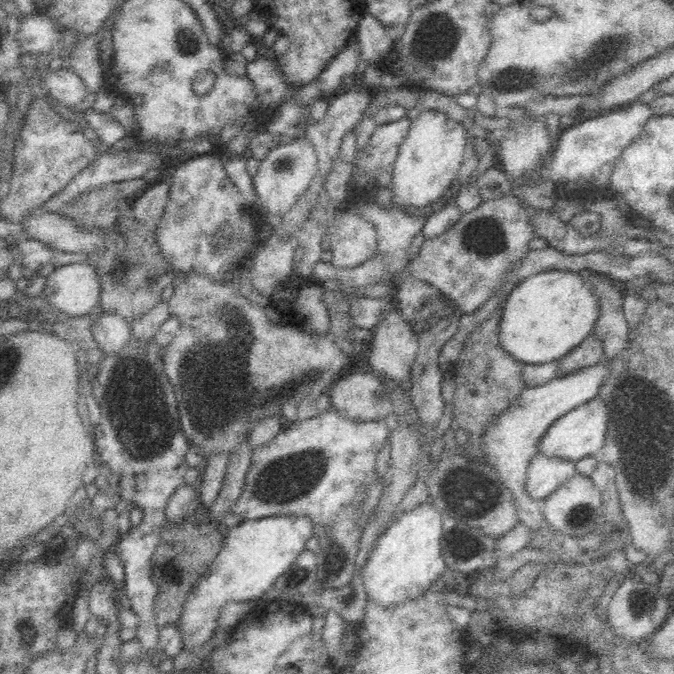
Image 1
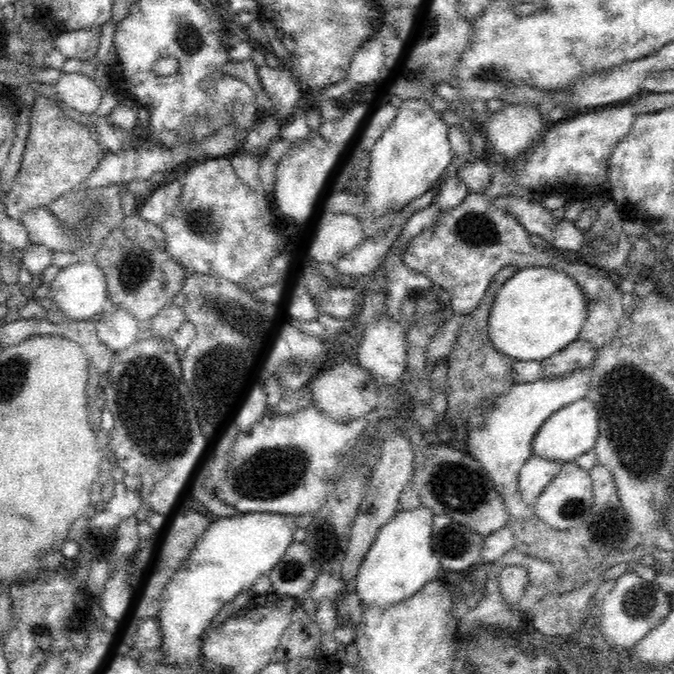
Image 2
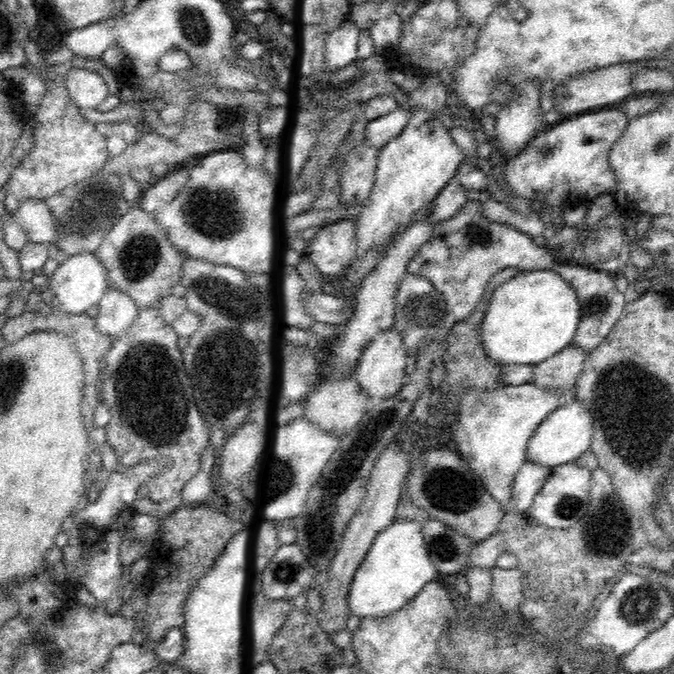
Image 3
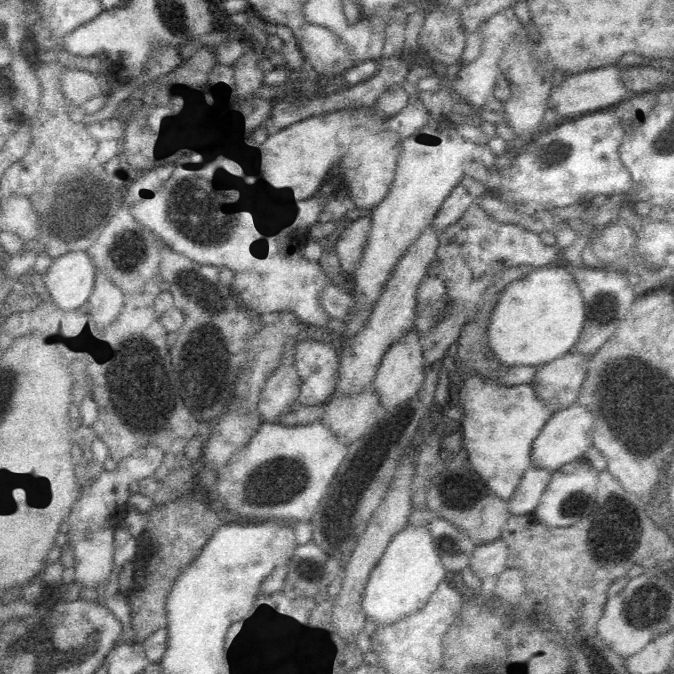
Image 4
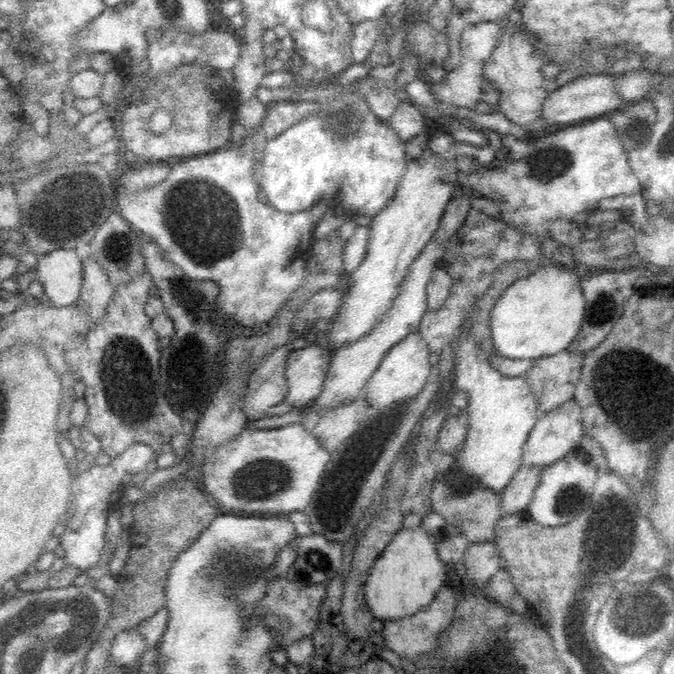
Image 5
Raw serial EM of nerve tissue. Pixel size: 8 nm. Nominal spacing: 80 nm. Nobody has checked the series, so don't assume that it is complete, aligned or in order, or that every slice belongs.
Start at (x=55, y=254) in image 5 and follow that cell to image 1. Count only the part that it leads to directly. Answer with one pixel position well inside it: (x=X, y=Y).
(x=74, y=289)

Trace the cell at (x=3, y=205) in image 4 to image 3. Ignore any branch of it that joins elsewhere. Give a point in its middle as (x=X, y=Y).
(x=34, y=217)

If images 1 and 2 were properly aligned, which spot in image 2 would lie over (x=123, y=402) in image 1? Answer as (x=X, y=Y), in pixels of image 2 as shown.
(x=136, y=409)

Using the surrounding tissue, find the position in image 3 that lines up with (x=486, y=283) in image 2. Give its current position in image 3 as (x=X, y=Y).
(x=484, y=288)

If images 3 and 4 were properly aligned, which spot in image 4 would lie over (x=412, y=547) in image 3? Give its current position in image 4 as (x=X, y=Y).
(x=423, y=547)

